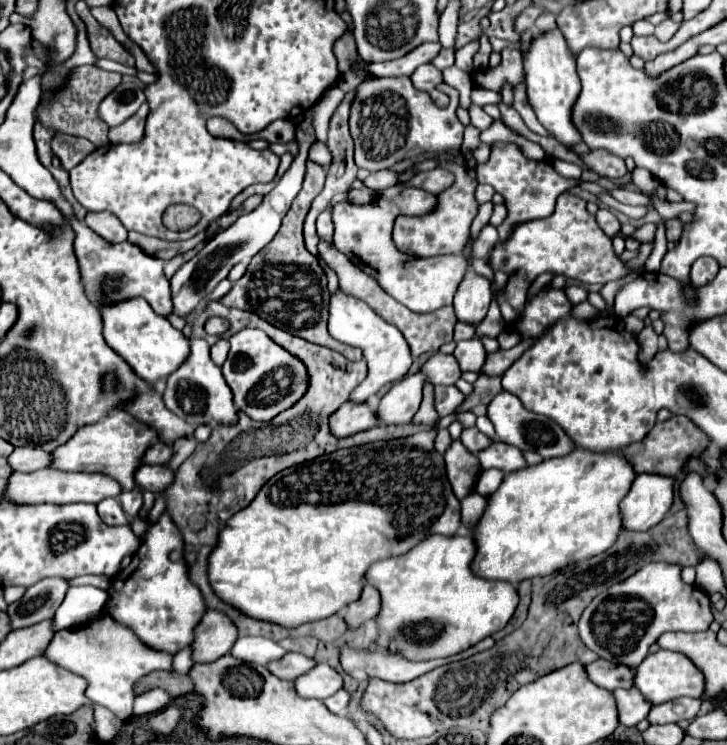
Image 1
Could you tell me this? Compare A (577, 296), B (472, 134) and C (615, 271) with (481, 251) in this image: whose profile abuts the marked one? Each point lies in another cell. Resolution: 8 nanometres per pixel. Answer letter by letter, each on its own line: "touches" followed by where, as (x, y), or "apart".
A: apart
B: apart
C: touches (493, 248)

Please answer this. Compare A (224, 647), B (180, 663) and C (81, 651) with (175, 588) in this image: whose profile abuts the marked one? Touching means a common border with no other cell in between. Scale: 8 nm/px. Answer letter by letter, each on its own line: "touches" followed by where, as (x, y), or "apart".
A: touches (196, 628)
B: touches (182, 649)
C: touches (139, 636)

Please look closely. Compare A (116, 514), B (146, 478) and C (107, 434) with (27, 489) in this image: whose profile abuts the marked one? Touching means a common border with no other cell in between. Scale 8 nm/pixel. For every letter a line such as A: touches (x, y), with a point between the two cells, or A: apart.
A: touches (105, 498)
B: apart
C: touches (90, 472)

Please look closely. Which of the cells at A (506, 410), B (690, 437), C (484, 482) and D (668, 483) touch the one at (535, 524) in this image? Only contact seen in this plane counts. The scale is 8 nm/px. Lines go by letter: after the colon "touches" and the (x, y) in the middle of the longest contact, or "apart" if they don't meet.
A: touches (561, 456)
B: touches (629, 461)
C: touches (498, 487)
D: touches (622, 499)

